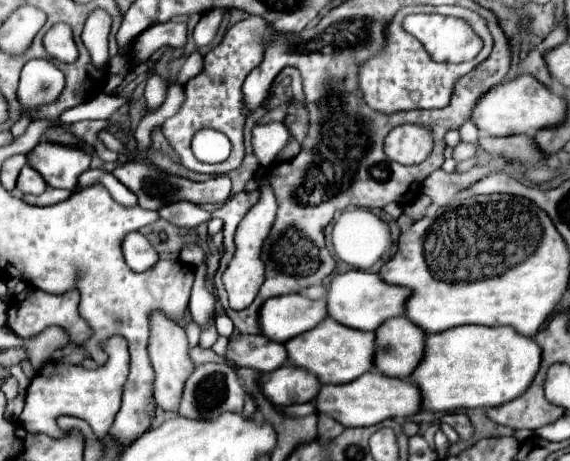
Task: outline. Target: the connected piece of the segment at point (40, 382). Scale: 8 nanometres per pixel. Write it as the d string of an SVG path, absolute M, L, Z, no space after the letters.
M112 337L102 344L108 353L108 361L104 367L96 371L88 371L82 365L72 365L64 361L48 361L32 379L26 391L26 405L20 413L20 423L30 433L46 433L48 437L60 439L66 433L58 429L56 417L58 415L76 415L84 417L90 423L96 439L104 439L112 421L122 403L122 389L128 377L128 345L122 337Z

